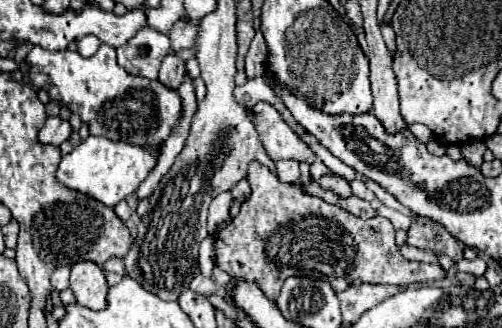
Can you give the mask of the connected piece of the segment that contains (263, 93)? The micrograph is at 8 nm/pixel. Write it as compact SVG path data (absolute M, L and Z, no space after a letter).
M258 76L258 78L254 78L254 80L248 80L244 86L236 86L234 96L236 96L236 102L242 104L242 106L246 106L248 110L250 110L254 104L258 104L260 100L274 104L274 106L278 108L278 112L284 116L284 120L290 124L290 128L292 128L296 134L302 134L302 132L304 132L304 128L292 118L292 114L286 110L286 106L274 96L272 88L264 84L262 76Z

